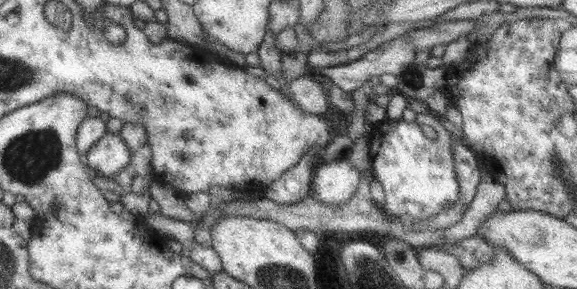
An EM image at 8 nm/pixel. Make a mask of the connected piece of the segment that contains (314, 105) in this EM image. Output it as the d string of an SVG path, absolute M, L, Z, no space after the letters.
M306 75L294 79L289 86L293 98L305 112L324 115L329 108L329 96L325 85Z

